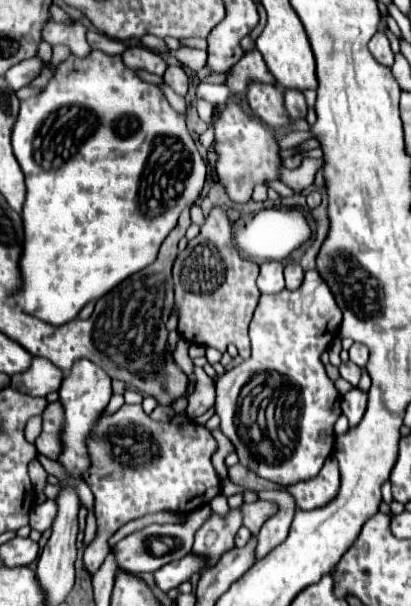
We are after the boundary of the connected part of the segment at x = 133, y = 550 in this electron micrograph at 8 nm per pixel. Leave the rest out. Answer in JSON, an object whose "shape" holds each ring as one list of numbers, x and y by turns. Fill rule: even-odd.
{"shape":[[200,506,196,508,190,518,184,524,150,524,124,540,116,544,116,560,118,566,132,572,132,574,142,574,142,572,156,572,158,568,184,558,192,550,194,534,196,530,204,524,204,520,210,516,210,506]]}

